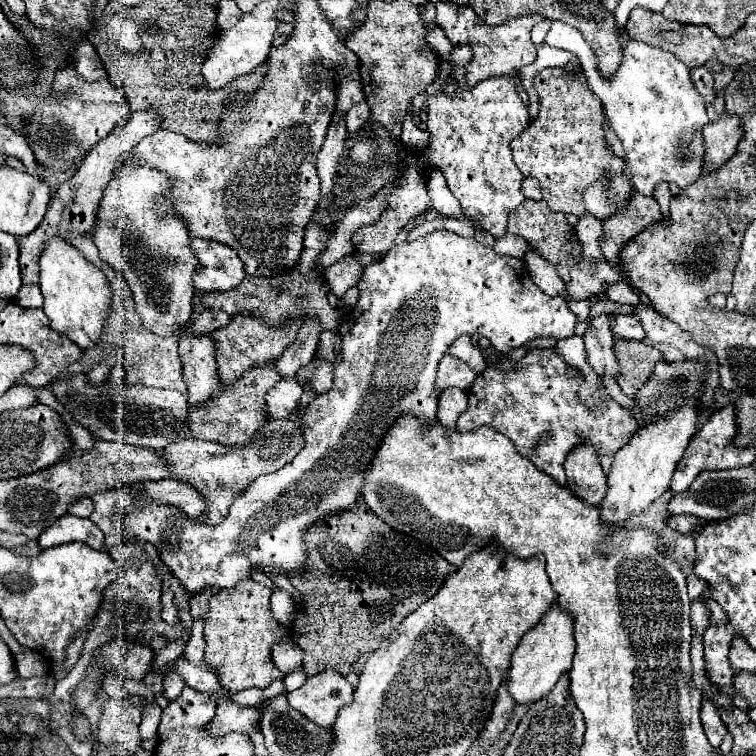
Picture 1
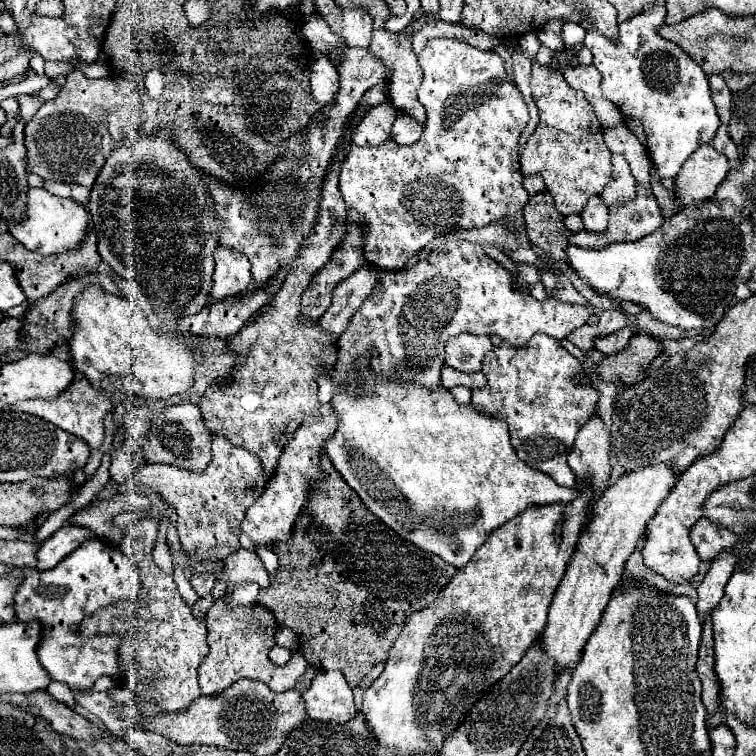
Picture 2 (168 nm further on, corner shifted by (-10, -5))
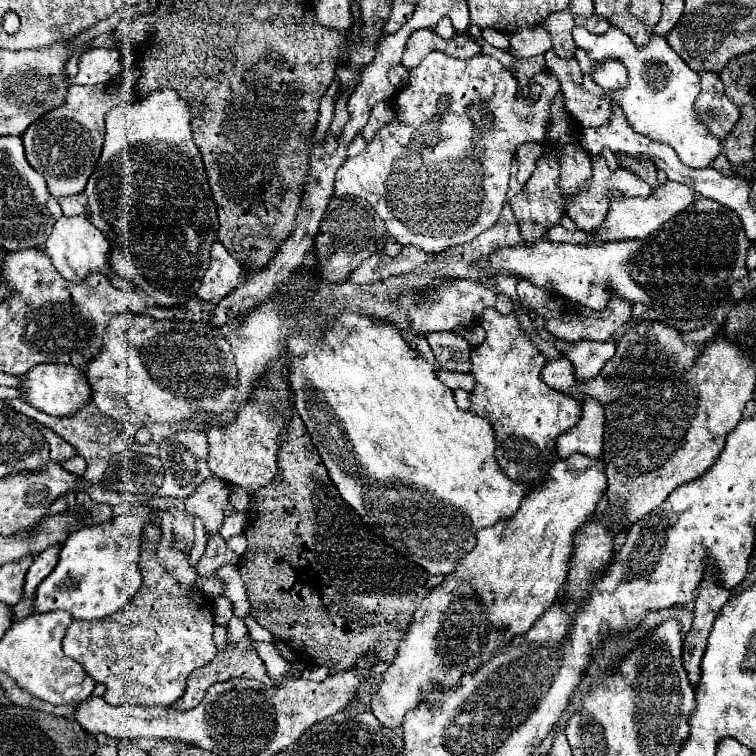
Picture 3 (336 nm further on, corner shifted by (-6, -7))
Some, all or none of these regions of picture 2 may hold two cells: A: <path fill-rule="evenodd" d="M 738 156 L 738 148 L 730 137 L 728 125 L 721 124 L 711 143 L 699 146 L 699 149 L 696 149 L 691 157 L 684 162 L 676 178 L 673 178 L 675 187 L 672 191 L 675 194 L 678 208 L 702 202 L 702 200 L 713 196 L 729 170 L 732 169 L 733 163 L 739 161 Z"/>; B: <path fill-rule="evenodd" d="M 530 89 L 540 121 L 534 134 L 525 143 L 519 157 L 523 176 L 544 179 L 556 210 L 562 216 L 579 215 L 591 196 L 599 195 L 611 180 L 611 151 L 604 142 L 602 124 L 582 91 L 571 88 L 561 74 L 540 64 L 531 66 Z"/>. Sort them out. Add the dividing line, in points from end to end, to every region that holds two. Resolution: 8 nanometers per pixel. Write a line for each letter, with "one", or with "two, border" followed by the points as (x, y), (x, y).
A: two, border (711, 142), (721, 152), (732, 163)
B: one

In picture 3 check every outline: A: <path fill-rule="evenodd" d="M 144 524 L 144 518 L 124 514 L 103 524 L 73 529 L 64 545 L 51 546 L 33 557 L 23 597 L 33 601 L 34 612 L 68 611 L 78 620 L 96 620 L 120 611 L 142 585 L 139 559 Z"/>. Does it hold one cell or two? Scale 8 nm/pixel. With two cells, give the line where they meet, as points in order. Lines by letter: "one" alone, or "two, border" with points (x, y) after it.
A: two, border (61, 546), (55, 566), (35, 589), (33, 601)

